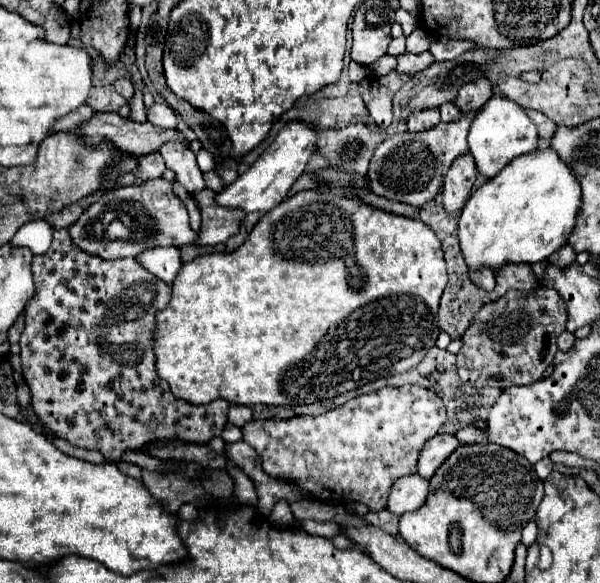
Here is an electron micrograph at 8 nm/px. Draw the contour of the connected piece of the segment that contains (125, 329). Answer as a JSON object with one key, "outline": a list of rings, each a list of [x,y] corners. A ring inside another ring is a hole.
{"outline":[[[62,228],[54,232],[52,246],[44,256],[34,256],[32,260],[32,274],[34,274],[34,286],[36,294],[26,306],[24,318],[26,318],[26,328],[20,336],[20,358],[22,358],[22,374],[26,384],[30,386],[32,392],[32,408],[38,416],[38,420],[52,430],[54,436],[70,442],[72,446],[86,448],[86,450],[98,450],[104,454],[108,462],[120,462],[122,454],[128,450],[142,450],[146,444],[156,442],[156,440],[182,440],[182,442],[192,442],[192,444],[206,444],[208,440],[216,438],[222,434],[226,422],[228,422],[228,410],[230,402],[226,400],[216,400],[210,406],[194,406],[190,402],[184,402],[176,398],[170,392],[170,386],[156,374],[156,356],[154,356],[154,332],[156,332],[156,314],[170,304],[170,286],[166,282],[158,280],[156,276],[150,276],[150,272],[144,272],[142,264],[138,264],[136,258],[122,258],[122,260],[102,260],[100,256],[90,256],[88,252],[82,252],[80,248],[74,248],[70,244],[70,228]]]}

